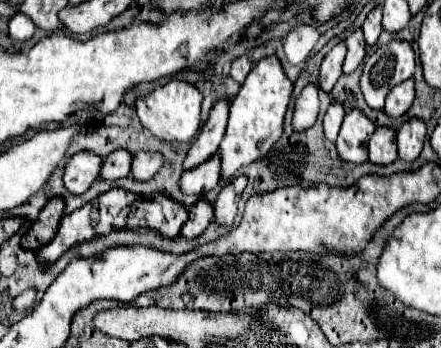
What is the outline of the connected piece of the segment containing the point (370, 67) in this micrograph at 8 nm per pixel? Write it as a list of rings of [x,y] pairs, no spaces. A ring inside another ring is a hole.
[[[392,40],[390,44],[380,46],[366,58],[360,74],[360,88],[366,104],[372,110],[382,110],[388,92],[400,82],[412,78],[414,66],[416,56],[408,42]]]

